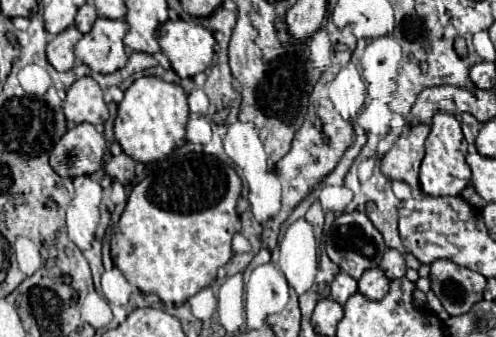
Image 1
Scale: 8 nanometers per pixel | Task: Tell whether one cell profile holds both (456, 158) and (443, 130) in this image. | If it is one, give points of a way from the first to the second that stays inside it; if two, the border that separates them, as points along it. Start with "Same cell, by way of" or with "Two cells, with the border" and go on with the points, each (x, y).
Same cell, by way of (448, 144)

